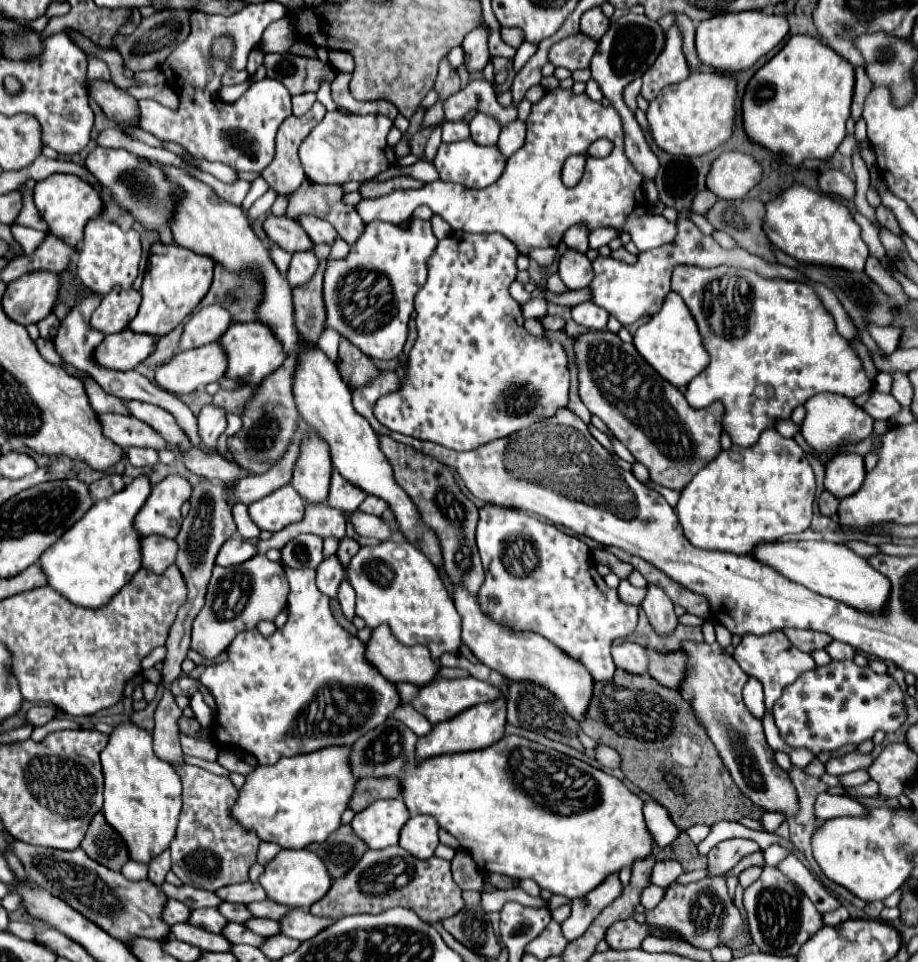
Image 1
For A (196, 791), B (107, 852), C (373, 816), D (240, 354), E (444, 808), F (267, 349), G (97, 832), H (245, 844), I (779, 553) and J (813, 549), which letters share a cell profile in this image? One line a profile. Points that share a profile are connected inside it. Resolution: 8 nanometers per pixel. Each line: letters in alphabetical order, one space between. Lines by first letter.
A H
B G
C
D F
E
I J

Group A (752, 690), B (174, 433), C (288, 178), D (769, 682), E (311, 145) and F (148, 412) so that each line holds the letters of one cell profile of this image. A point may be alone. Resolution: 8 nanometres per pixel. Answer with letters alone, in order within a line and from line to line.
A
B F
C
D
E

